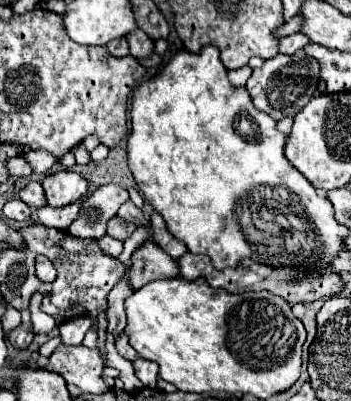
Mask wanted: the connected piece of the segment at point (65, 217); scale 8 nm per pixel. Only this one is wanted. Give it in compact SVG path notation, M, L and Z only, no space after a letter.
M75 202L75 204L69 204L69 206L61 206L61 208L41 206L35 214L37 214L37 220L39 220L43 226L47 226L47 228L57 228L57 230L67 230L69 224L77 218L79 206L81 206L81 202Z

